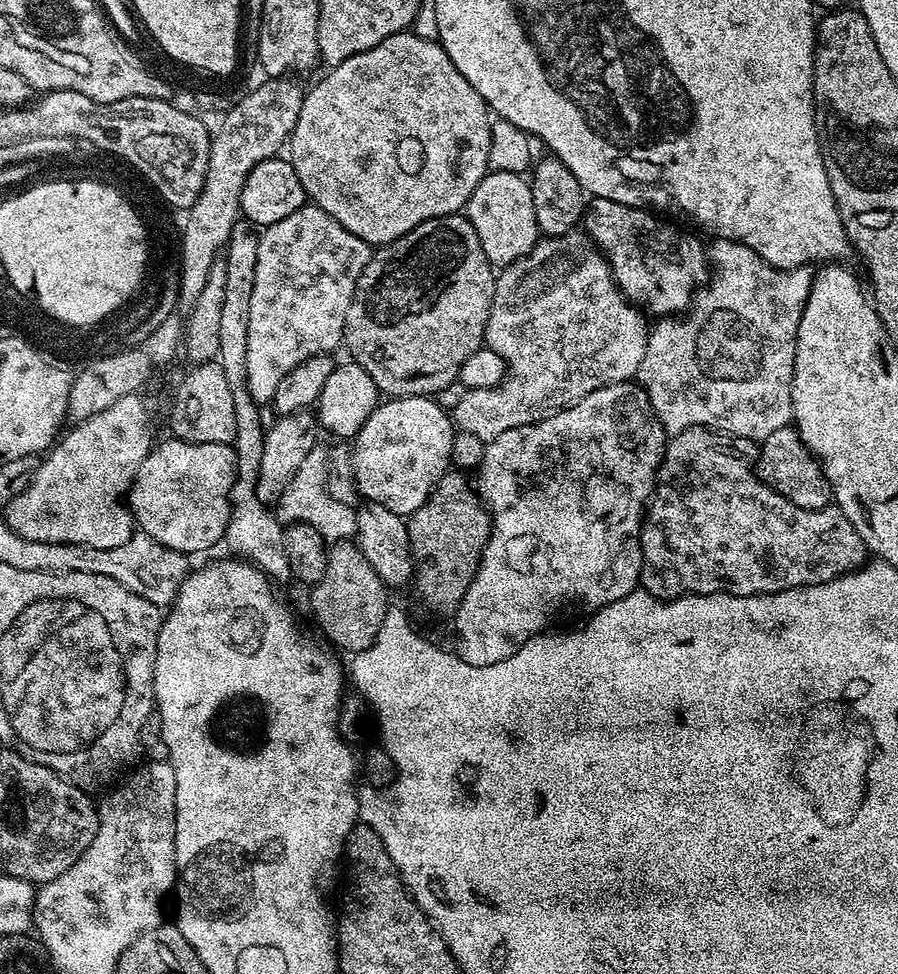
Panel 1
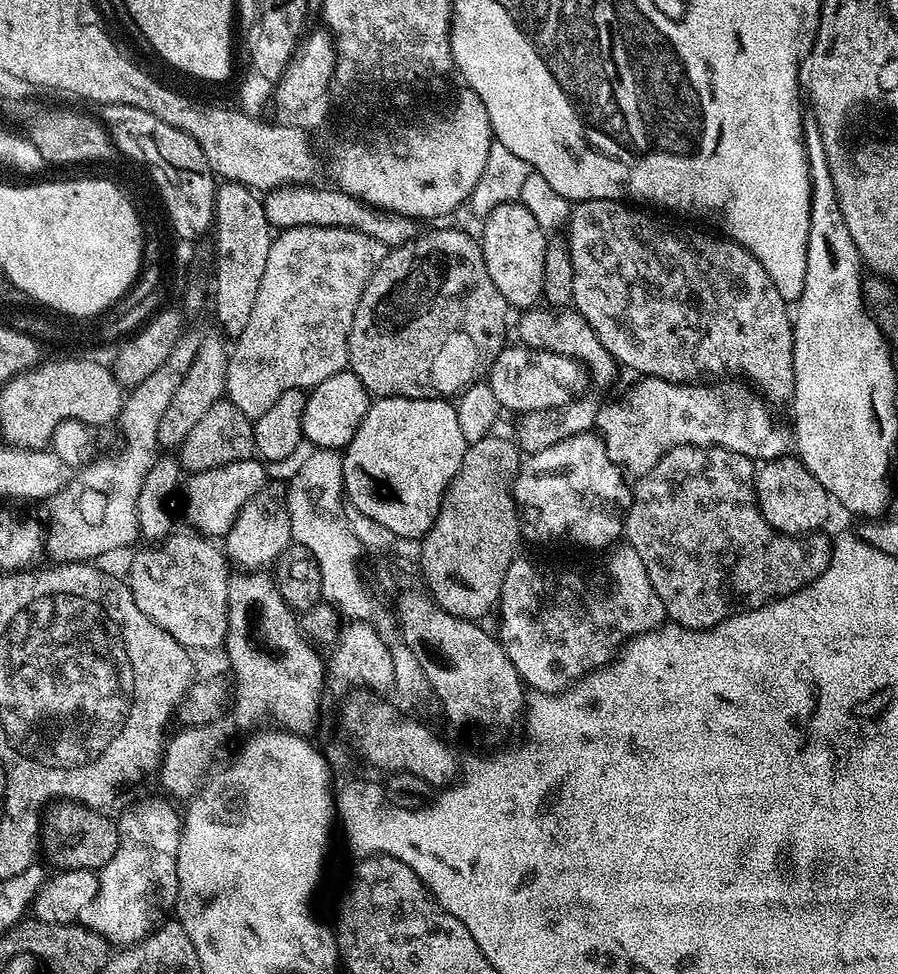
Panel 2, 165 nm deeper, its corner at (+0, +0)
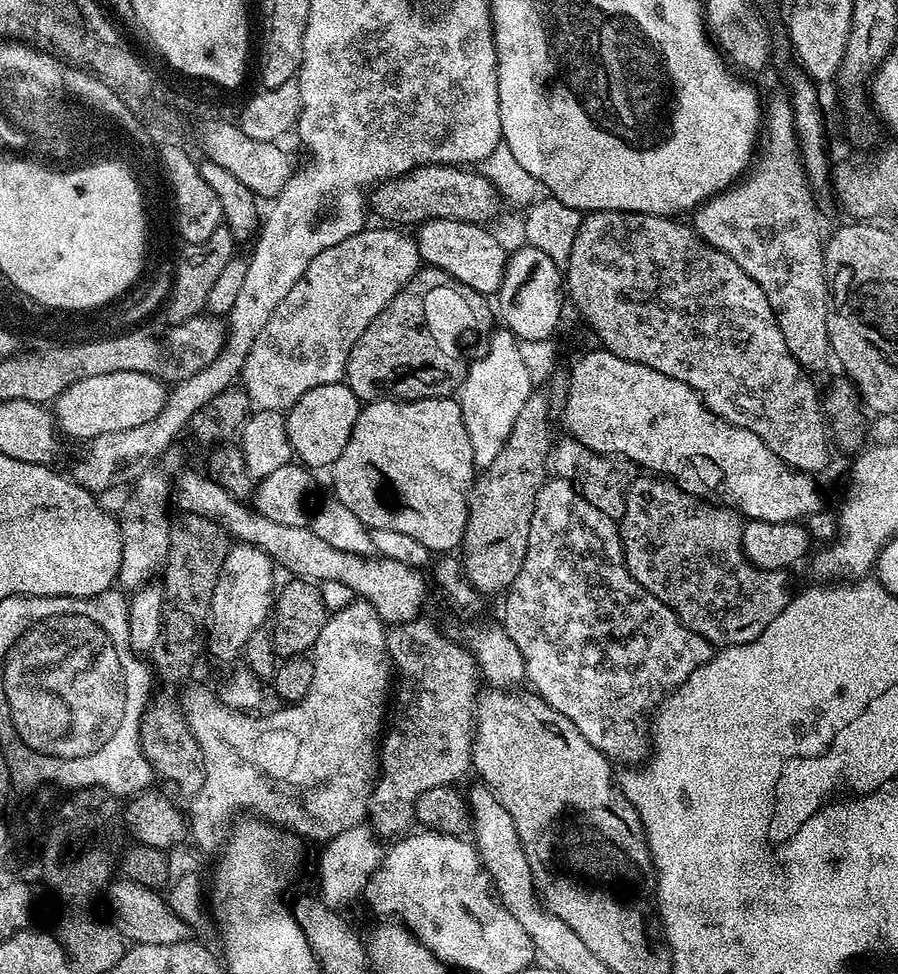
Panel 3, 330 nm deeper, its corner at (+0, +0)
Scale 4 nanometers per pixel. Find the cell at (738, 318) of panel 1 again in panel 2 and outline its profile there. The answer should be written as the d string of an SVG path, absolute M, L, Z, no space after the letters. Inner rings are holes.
M646 376L637 379L637 384L633 386L632 393L629 394L628 400L624 400L621 404L608 404L599 409L596 413L596 428L602 433L604 444L608 448L608 456L621 470L626 470L627 475L632 478L645 476L660 459L664 457L670 450L674 450L678 446L686 446L693 444L694 446L702 446L703 448L725 448L726 450L734 450L738 454L750 457L753 462L763 462L765 460L776 460L785 455L790 448L790 432L787 427L784 428L780 424L776 424L776 420L772 417L773 409L767 403L760 402L757 408L752 408L752 400L744 392L739 392L736 388L711 388L708 382L689 382L686 384L672 384L669 380L663 380L657 376Z

